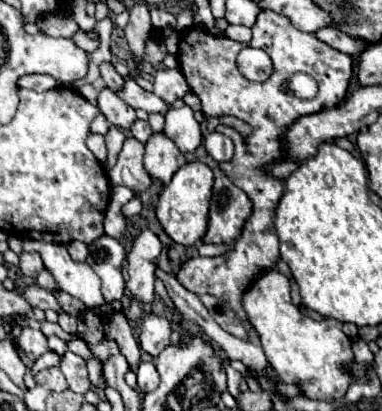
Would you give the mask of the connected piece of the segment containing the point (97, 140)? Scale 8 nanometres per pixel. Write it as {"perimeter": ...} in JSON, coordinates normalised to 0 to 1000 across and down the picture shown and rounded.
{"perimeter":[[[233,321],[228,355],[254,380],[254,389],[264,389],[264,394],[275,389],[275,380],[280,380],[280,365],[275,365],[275,326],[243,326],[243,321]]]}

